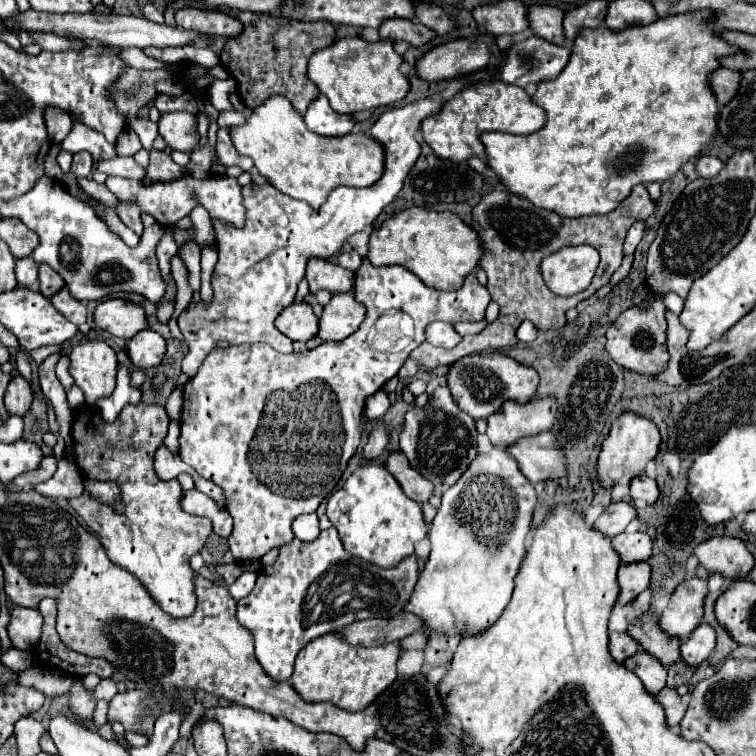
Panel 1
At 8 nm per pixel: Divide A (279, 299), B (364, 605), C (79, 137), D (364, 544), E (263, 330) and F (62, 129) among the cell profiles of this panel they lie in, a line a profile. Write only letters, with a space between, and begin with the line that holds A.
A E
B
C
D
F

